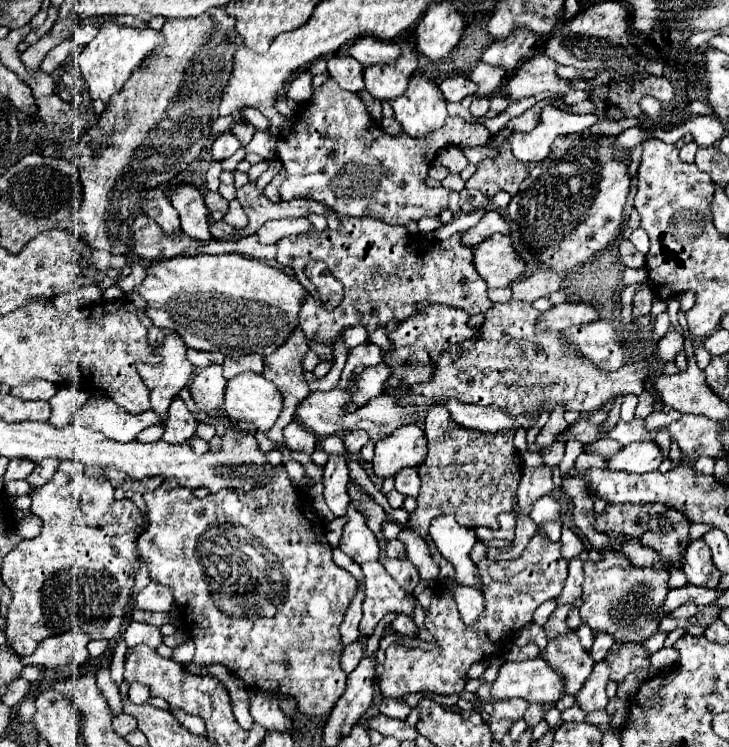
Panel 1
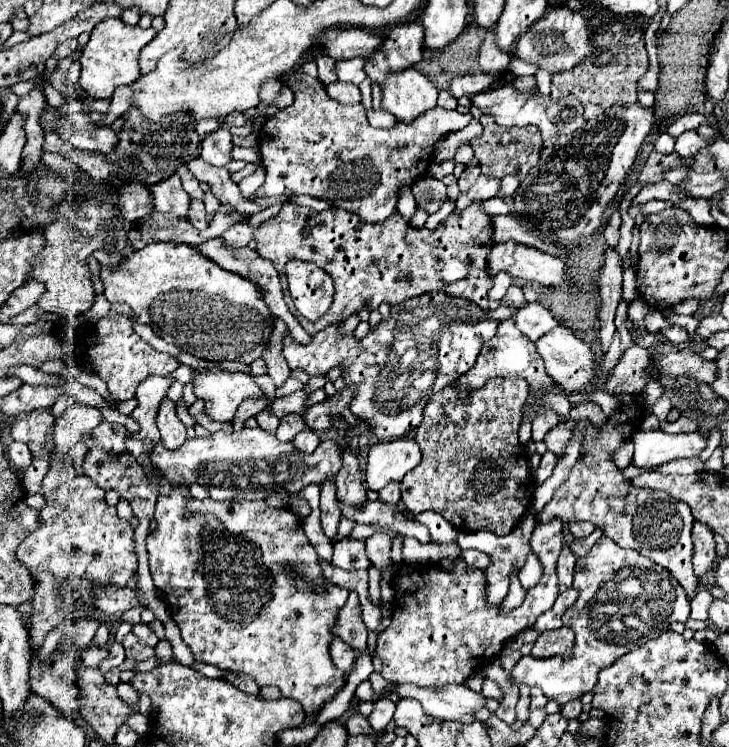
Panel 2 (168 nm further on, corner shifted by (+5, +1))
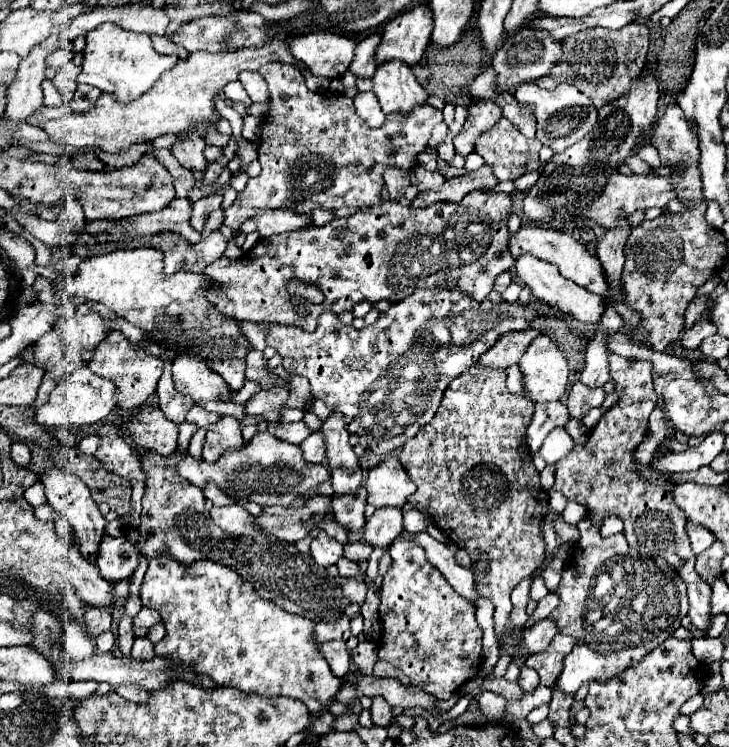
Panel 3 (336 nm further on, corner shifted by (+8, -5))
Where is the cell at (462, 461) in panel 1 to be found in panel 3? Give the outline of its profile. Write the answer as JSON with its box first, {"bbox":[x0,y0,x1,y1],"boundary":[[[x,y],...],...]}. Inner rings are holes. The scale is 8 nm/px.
{"bbox":[400,365,550,635],"boundary":[[[472,365],[448,385],[434,419],[420,427],[400,453],[400,463],[404,465],[410,481],[418,487],[408,503],[426,509],[450,543],[458,545],[472,557],[472,571],[480,553],[488,553],[488,571],[474,571],[474,575],[476,591],[496,605],[496,635],[506,633],[504,629],[512,609],[512,589],[524,577],[530,577],[536,569],[540,569],[546,559],[546,543],[540,525],[550,513],[550,505],[544,489],[540,501],[540,473],[536,471],[526,445],[526,429],[532,415],[534,403],[508,391],[504,369],[480,369],[478,365]]]}

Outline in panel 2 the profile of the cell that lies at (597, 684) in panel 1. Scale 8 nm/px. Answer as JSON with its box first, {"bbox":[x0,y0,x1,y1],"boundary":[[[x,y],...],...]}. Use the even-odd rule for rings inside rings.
{"bbox":[561,699,583,719],"boundary":[[[573,699],[571,703],[565,703],[565,705],[561,707],[561,713],[565,715],[565,719],[577,719],[577,717],[581,715],[581,711],[583,711],[581,699]]]}

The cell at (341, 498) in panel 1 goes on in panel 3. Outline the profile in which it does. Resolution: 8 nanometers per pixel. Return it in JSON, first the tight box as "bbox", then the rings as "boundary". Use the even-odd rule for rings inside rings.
{"bbox":[310,533,342,567],"boundary":[[[320,533],[310,547],[310,555],[316,561],[316,565],[330,567],[342,557],[342,545],[334,539],[330,539],[326,533]]]}

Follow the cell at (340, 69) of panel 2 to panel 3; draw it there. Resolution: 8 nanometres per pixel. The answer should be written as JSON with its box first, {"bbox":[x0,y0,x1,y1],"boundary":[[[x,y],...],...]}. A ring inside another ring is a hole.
{"bbox":[350,33,380,79],"boundary":[[[374,33],[374,35],[368,35],[364,37],[358,45],[356,45],[356,55],[354,55],[354,61],[350,65],[350,71],[356,75],[356,77],[366,77],[370,79],[378,67],[378,61],[376,61],[376,47],[380,45],[380,35]]]}

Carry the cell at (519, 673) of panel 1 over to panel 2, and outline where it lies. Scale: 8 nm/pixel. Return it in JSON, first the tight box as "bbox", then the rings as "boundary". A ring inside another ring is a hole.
{"bbox":[511,535,691,705],"boundary":[[[605,535],[585,557],[577,559],[573,585],[581,591],[577,601],[563,615],[563,623],[575,633],[573,657],[535,659],[533,655],[525,655],[511,671],[511,683],[517,687],[539,687],[547,699],[553,699],[559,705],[591,691],[601,667],[611,665],[615,659],[641,647],[649,639],[657,639],[671,623],[685,623],[691,613],[689,599],[671,573],[641,553],[619,547]]]}

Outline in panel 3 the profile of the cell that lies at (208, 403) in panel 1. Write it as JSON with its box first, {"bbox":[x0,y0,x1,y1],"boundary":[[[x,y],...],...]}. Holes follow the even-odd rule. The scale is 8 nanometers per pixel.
{"bbox":[202,417,244,461],"boundary":[[[222,417],[206,435],[202,457],[206,461],[218,461],[226,449],[242,449],[244,439],[240,433],[240,423],[234,417]]]}

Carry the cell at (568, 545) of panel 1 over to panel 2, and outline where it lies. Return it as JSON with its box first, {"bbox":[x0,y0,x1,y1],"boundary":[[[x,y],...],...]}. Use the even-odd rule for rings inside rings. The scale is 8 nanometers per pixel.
{"bbox":[557,545,575,591],"boundary":[[[565,545],[561,549],[561,555],[559,555],[559,561],[557,561],[557,577],[559,577],[559,589],[565,591],[571,587],[571,581],[573,581],[573,567],[575,567],[575,553]]]}

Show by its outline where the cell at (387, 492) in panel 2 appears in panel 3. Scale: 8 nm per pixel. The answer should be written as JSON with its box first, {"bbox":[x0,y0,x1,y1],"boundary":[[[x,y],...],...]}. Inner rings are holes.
{"bbox":[364,507,402,549],"boundary":[[[382,507],[378,509],[364,527],[364,543],[374,549],[388,549],[392,541],[402,533],[402,509]]]}

